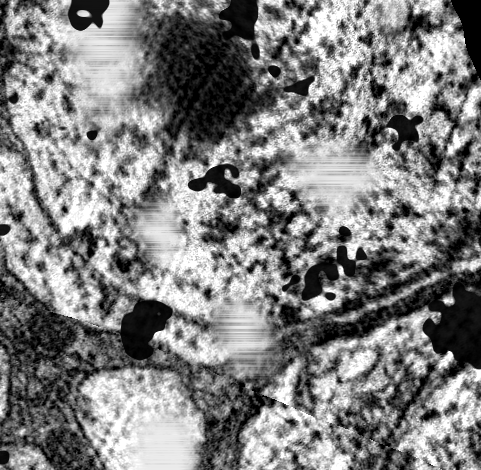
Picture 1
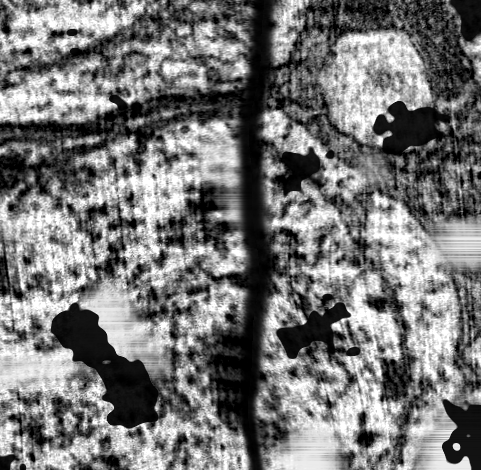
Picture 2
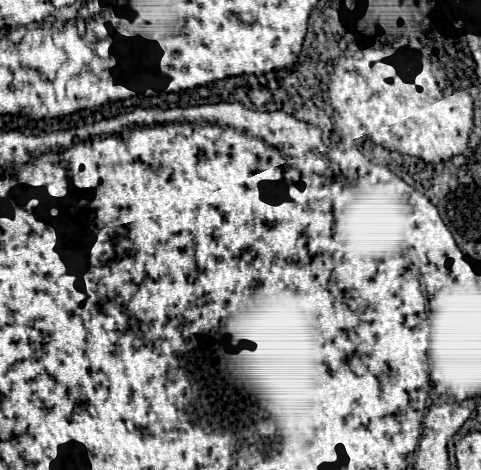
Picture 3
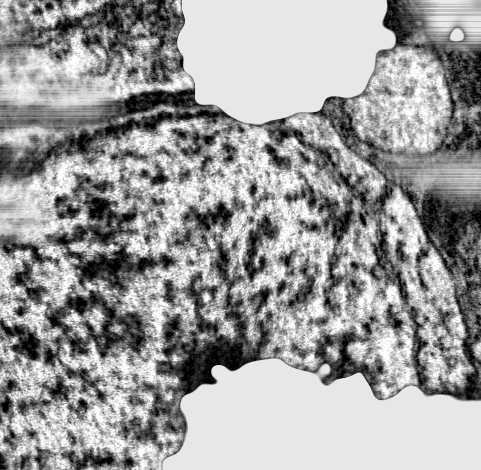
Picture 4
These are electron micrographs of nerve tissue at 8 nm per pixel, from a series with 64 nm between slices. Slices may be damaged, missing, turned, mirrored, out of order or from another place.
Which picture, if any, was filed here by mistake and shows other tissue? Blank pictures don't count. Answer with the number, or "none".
none

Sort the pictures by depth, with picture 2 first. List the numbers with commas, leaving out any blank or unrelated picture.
2, 1, 4, 3

